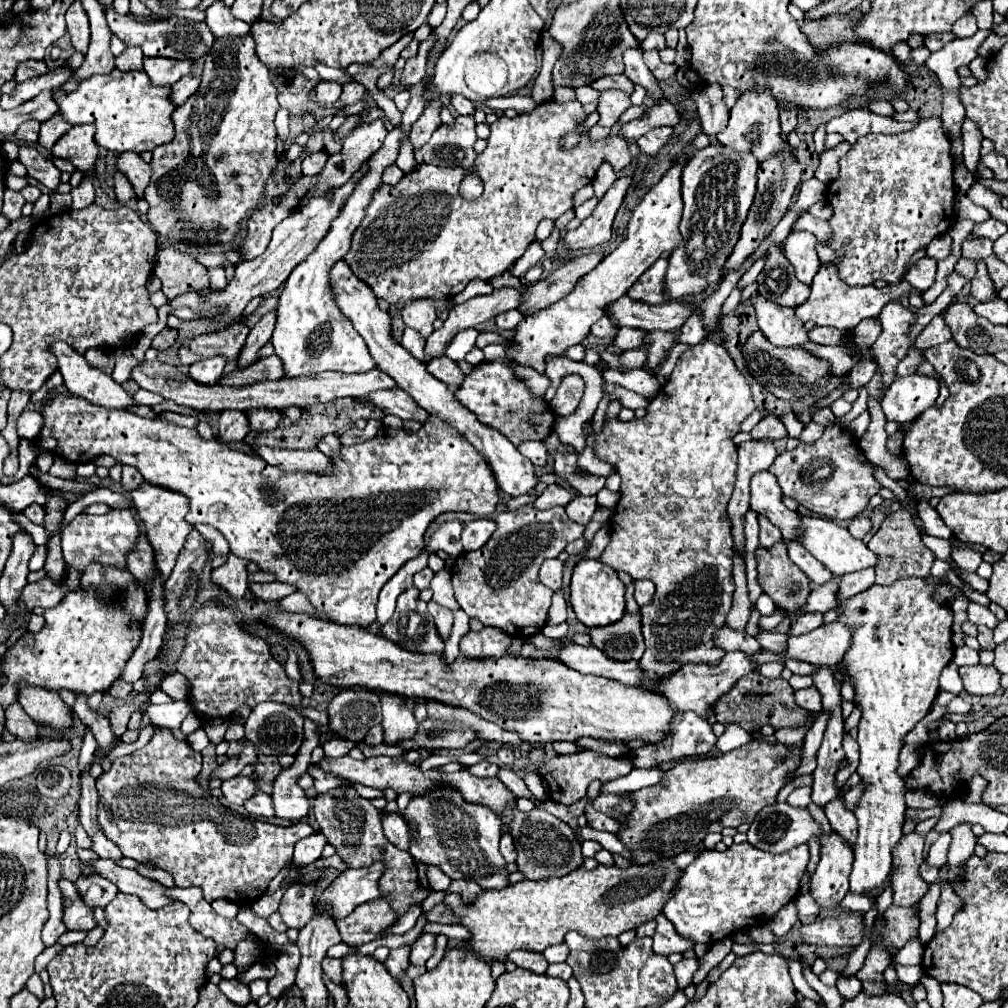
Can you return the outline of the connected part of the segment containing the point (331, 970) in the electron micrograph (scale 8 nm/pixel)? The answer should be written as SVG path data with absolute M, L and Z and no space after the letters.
M325 957L322 961L324 973L331 978L333 984L343 986L343 958Z

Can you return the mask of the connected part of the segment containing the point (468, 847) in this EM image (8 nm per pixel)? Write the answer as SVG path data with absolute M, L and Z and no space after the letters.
M437 784L429 794L413 796L403 818L409 824L409 854L415 862L441 868L449 878L477 882L481 888L505 888L505 860L499 852L503 822L487 806L469 802L449 784Z

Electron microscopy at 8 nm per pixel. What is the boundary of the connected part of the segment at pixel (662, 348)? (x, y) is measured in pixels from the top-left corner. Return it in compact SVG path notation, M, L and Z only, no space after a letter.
M655 330L655 332L649 332L645 344L649 344L649 358L645 362L645 370L653 372L653 368L661 362L663 354L667 352L667 348L673 344L675 336L671 332L661 332L661 330Z

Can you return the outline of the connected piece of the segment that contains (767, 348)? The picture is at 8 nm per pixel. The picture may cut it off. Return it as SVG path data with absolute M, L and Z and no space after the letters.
M761 330L753 332L747 342L743 344L743 358L745 358L745 364L747 368L751 370L751 376L755 380L759 380L759 384L771 392L773 396L777 398L783 398L783 400L797 400L805 394L809 394L811 390L811 384L821 378L821 376L827 376L829 374L829 364L815 358L813 354L805 352L803 348L781 348L781 346L773 346Z

